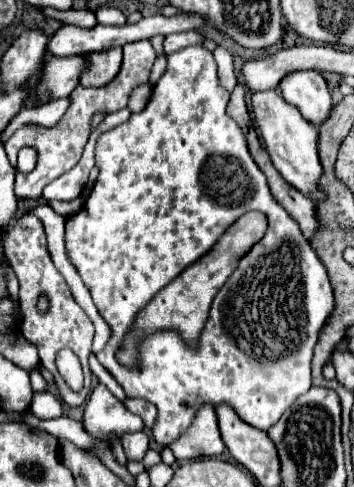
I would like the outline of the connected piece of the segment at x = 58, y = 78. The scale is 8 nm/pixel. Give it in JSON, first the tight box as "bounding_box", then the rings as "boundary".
{"bounding_box":[38,58,84,104],"boundary":[[[48,58],[46,72],[38,86],[38,102],[46,104],[58,98],[66,98],[72,88],[78,86],[78,76],[84,70],[82,58]]]}

